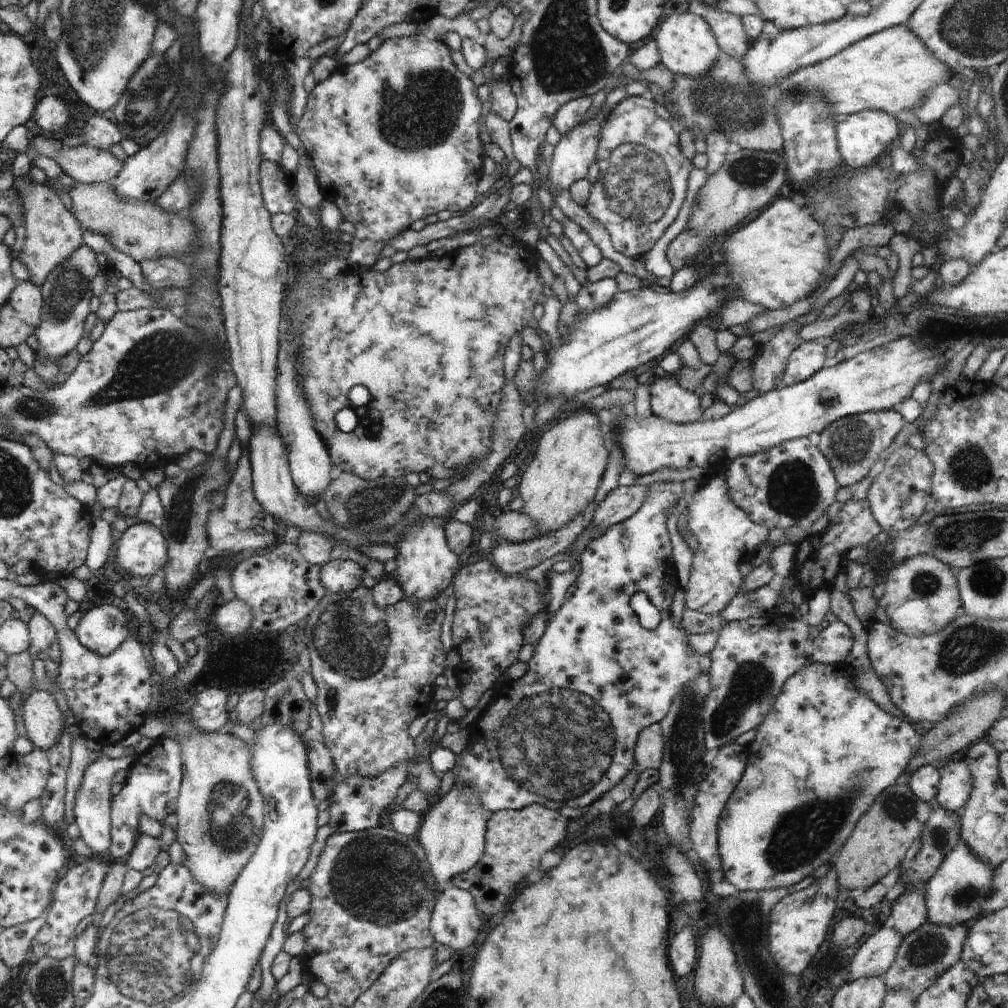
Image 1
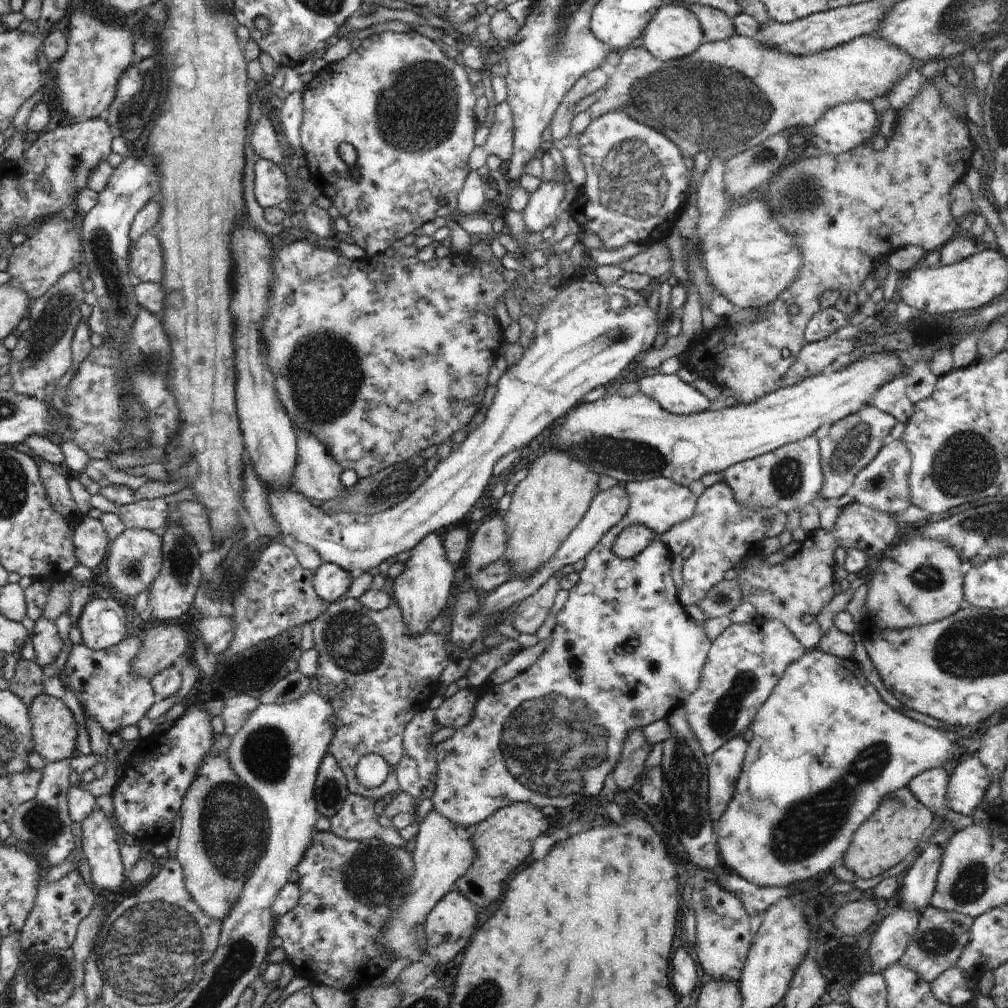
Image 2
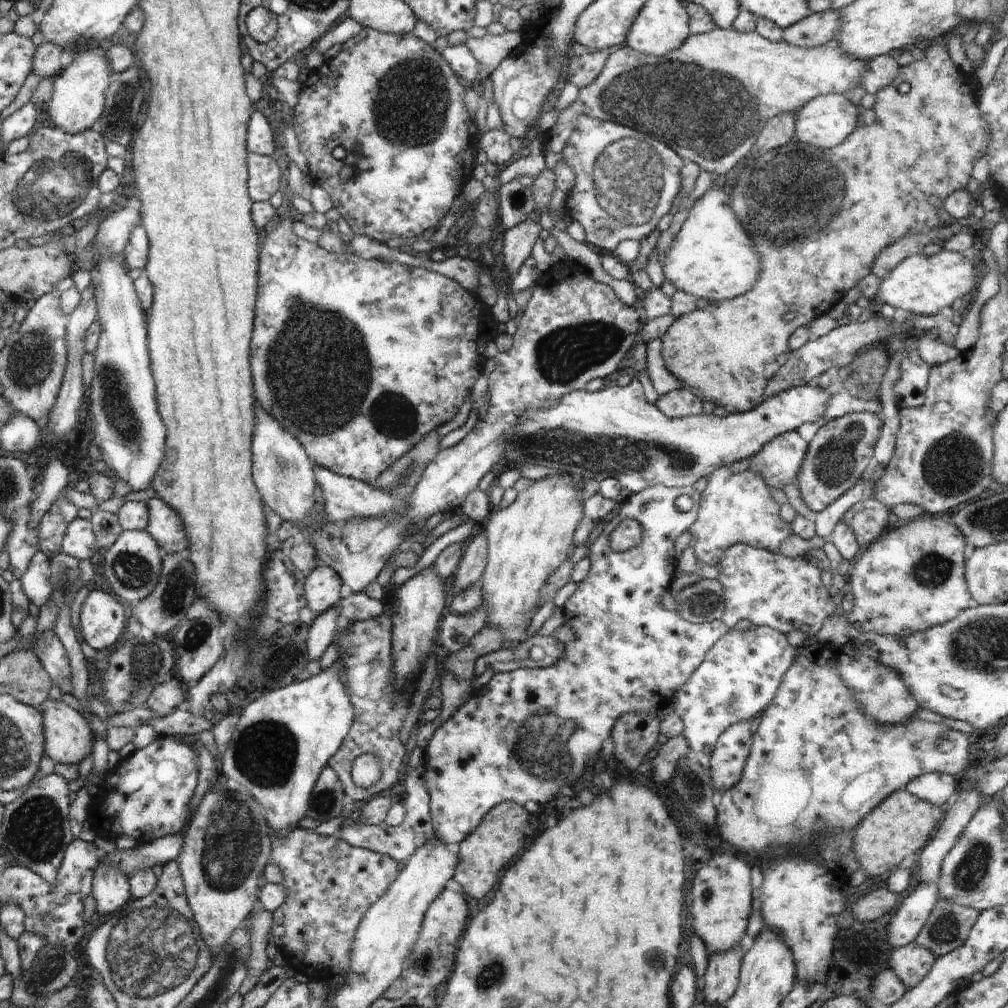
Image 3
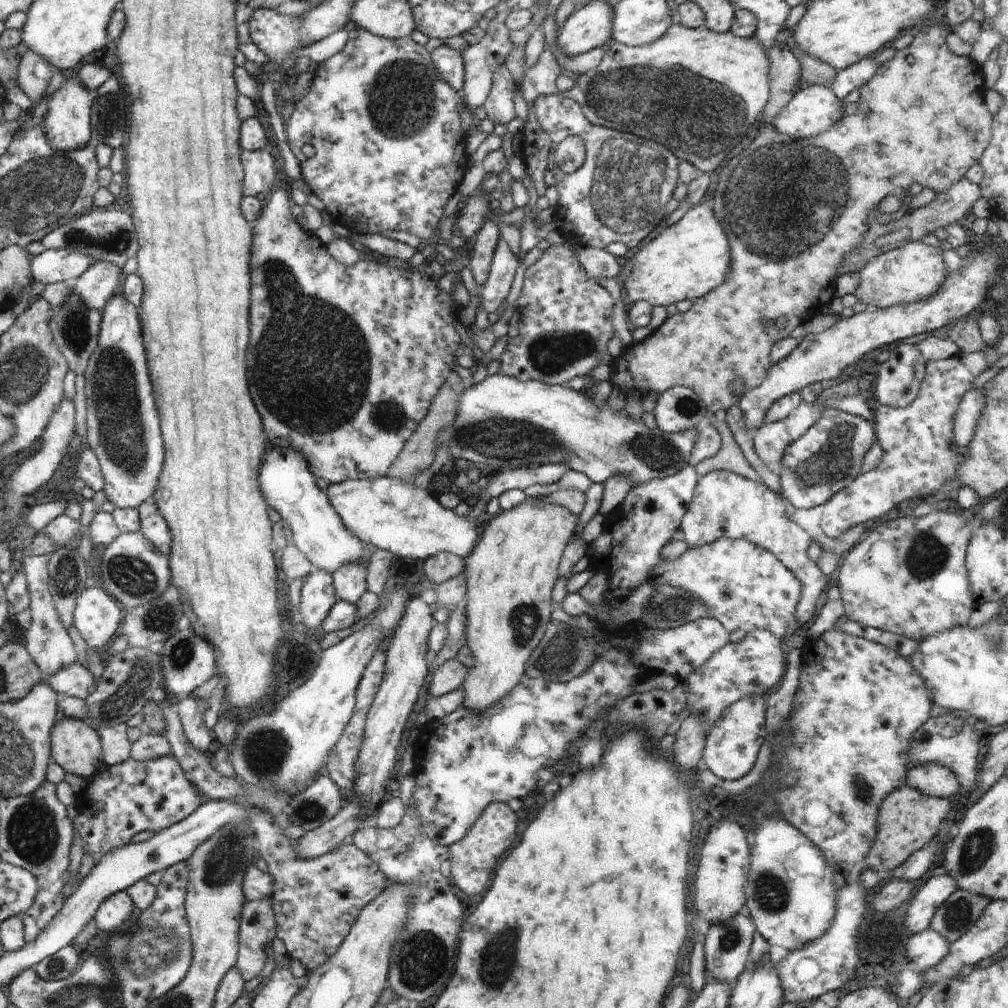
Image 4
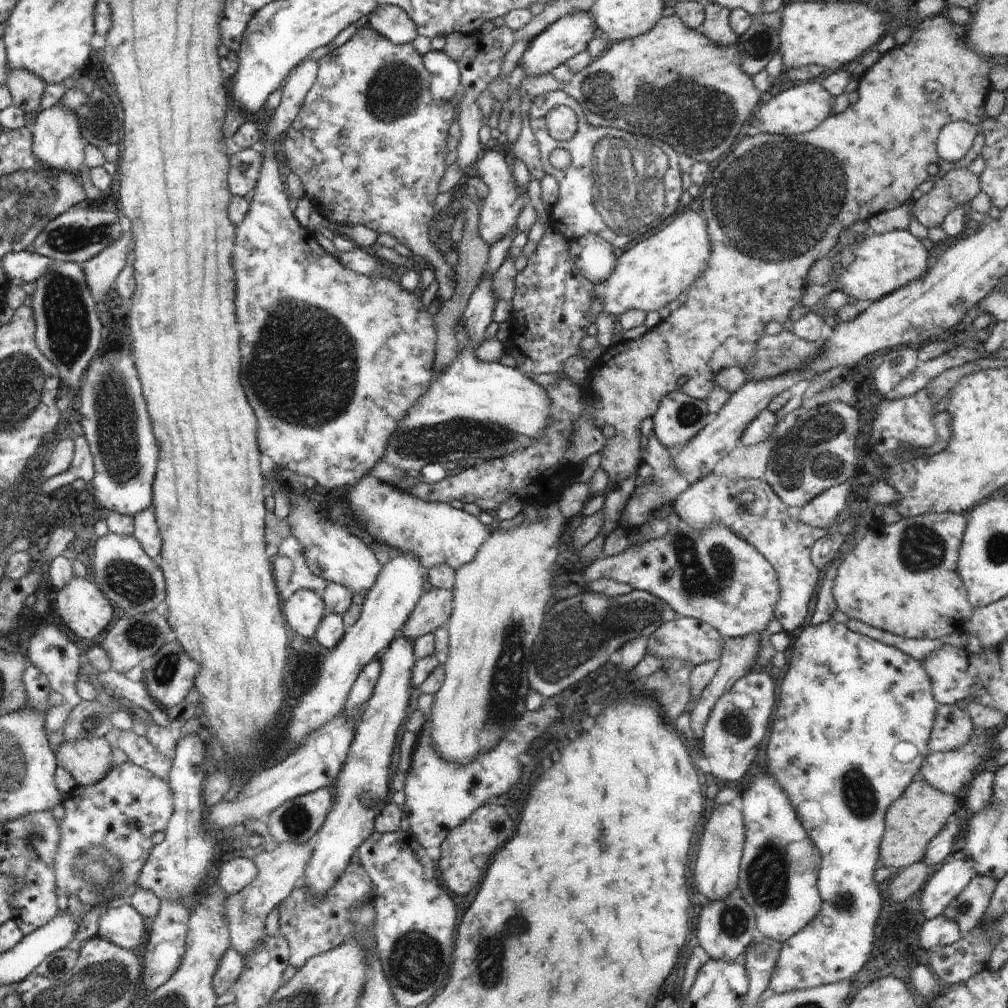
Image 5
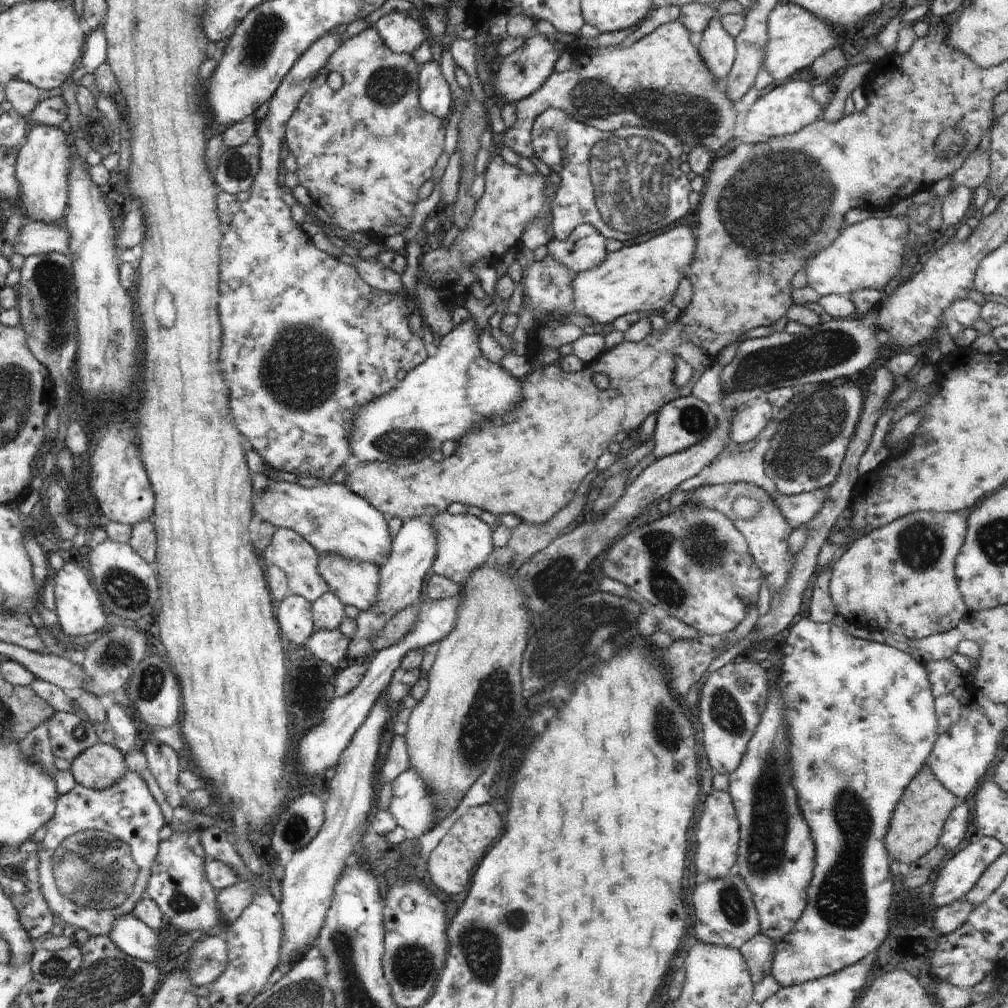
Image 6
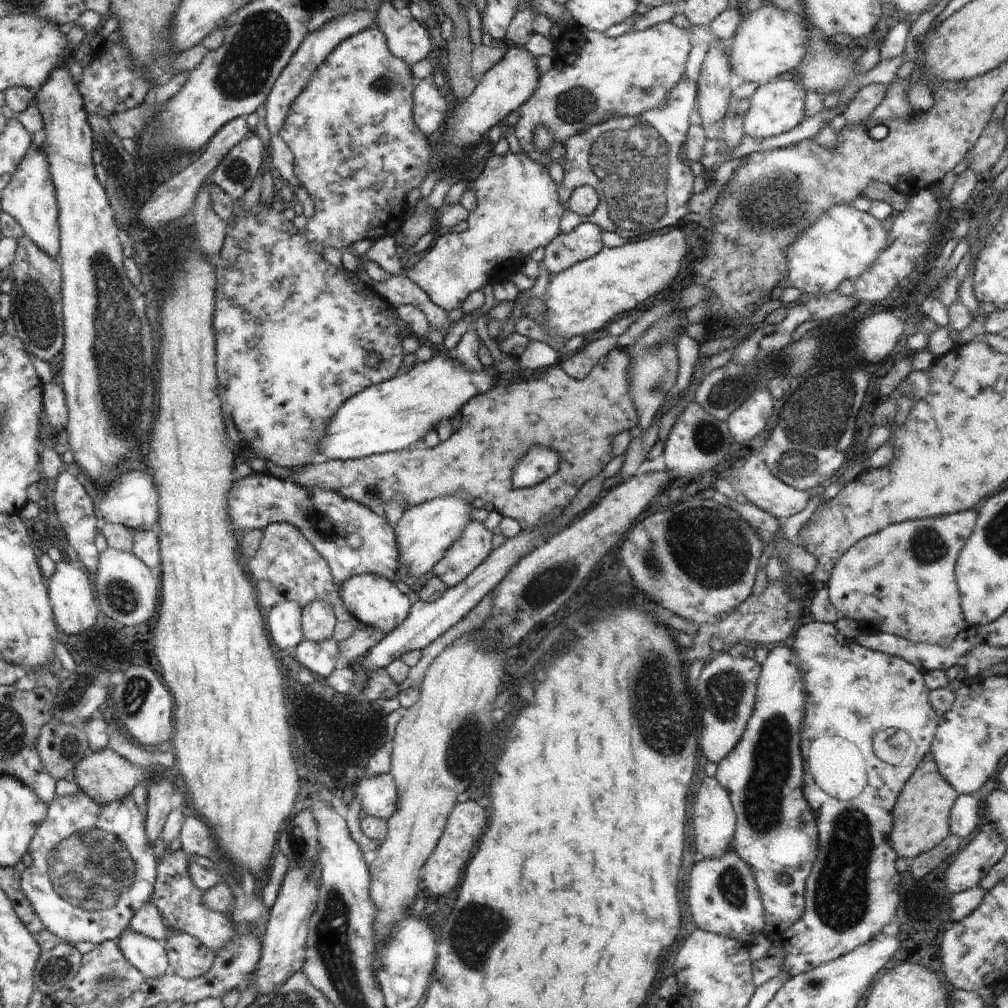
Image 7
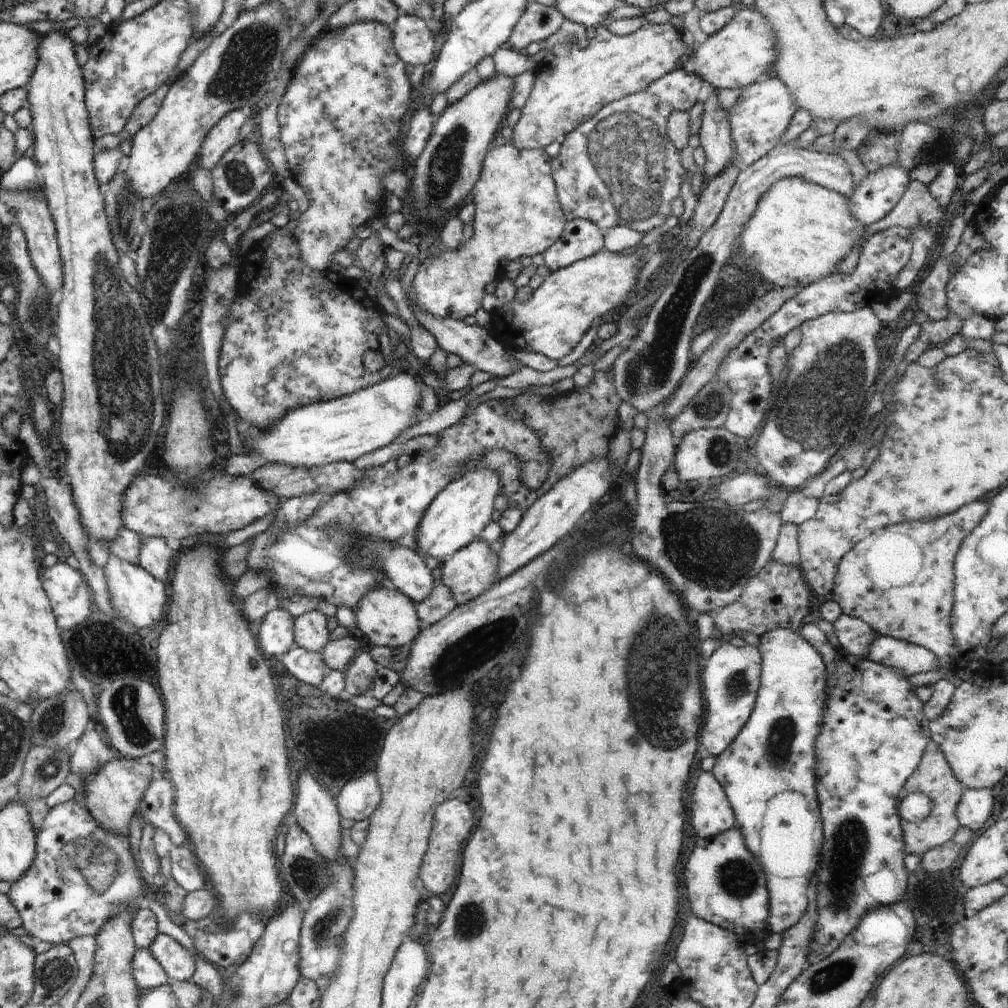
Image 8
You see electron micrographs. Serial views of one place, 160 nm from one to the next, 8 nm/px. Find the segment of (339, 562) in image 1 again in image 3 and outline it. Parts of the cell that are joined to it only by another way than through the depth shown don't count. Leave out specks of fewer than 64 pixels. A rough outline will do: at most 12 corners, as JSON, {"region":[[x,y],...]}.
{"region":[[319,564],[305,580],[307,607],[320,614],[339,603],[342,585]]}

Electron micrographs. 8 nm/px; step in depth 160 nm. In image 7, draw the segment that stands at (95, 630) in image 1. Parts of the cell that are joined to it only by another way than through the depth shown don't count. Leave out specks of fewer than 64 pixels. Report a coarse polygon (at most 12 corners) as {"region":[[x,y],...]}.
{"region":[[65,561],[46,585],[58,630],[90,630],[100,610],[89,573]]}

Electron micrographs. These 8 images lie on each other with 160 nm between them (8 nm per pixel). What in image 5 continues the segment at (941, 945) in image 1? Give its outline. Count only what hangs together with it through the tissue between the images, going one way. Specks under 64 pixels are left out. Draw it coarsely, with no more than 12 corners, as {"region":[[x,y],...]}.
{"region":[[976,874],[942,916],[963,934],[982,920],[998,880]]}

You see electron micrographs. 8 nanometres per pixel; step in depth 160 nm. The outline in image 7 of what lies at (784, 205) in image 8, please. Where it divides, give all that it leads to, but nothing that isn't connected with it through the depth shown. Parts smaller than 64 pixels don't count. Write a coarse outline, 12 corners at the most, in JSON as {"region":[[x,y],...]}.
{"region":[[852,205],[831,206],[788,247],[804,295],[866,272],[890,231]]}

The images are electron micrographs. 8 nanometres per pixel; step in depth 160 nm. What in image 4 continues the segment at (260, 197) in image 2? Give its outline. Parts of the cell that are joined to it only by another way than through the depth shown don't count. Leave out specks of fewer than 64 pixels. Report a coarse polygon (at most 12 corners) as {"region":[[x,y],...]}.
{"region":[[242,150],[244,196],[271,192],[278,170],[268,151]]}

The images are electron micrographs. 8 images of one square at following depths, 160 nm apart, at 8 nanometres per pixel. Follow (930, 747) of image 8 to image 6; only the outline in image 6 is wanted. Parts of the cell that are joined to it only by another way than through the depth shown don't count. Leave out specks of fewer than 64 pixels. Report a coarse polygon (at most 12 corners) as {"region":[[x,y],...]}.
{"region":[[925,764],[890,817],[883,843],[911,865],[938,846],[960,798]]}

